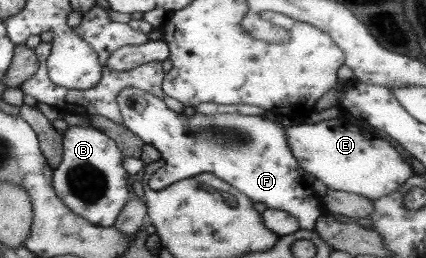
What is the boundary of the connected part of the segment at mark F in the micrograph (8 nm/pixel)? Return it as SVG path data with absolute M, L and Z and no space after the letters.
M132 86L122 89L117 94L116 102L121 114L121 123L143 144L152 146L164 159L163 168L156 169L146 183L152 190L160 190L177 180L200 173L208 173L223 180L254 203L262 203L267 209L286 211L296 218L300 230L312 231L316 217L325 212L321 207L319 195L312 187L315 178L299 167L288 149L284 126L258 116L242 116L236 113L204 116L195 112L193 116L186 116L170 110L159 98Z

